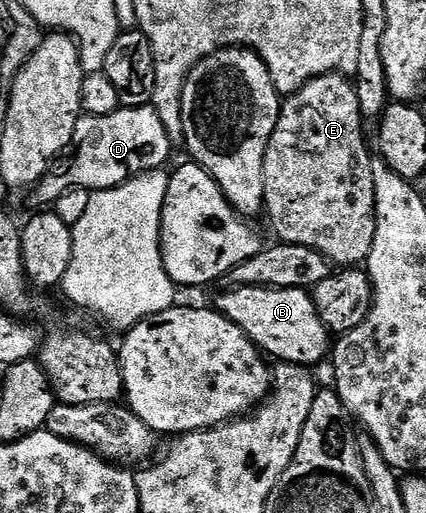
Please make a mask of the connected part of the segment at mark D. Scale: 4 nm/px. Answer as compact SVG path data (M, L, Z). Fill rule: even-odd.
M150 105L147 107L122 107L110 115L86 115L75 125L73 141L67 150L42 176L31 195L37 205L56 204L63 193L74 187L84 187L86 191L102 191L108 187L118 187L148 171L160 171L169 159L171 144L159 113Z

